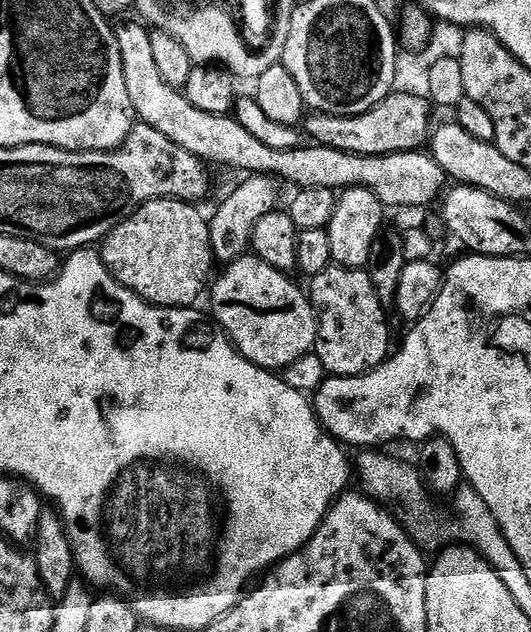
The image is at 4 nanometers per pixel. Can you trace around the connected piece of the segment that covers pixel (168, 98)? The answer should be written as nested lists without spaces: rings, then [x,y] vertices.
[[[142,23],[139,24],[125,24],[115,32],[134,115],[142,125],[162,133],[172,143],[185,148],[200,160],[237,168],[245,171],[245,174],[268,174],[283,182],[291,182],[298,189],[331,189],[337,192],[361,185],[372,191],[382,206],[389,210],[427,206],[444,193],[448,175],[426,151],[409,150],[407,153],[361,157],[316,144],[277,151],[262,144],[233,116],[200,111],[180,89],[163,80],[156,67],[155,56],[152,55],[150,31],[147,28],[145,30]]]

